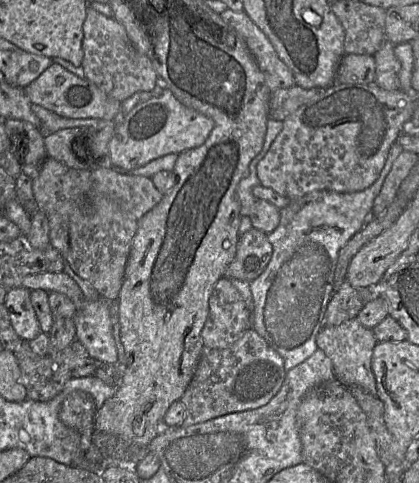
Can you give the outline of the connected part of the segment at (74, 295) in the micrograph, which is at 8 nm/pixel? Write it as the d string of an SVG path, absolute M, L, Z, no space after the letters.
M63 272L37 273L25 276L21 286L30 290L59 292L69 297L77 310L83 305L85 298L77 283Z

